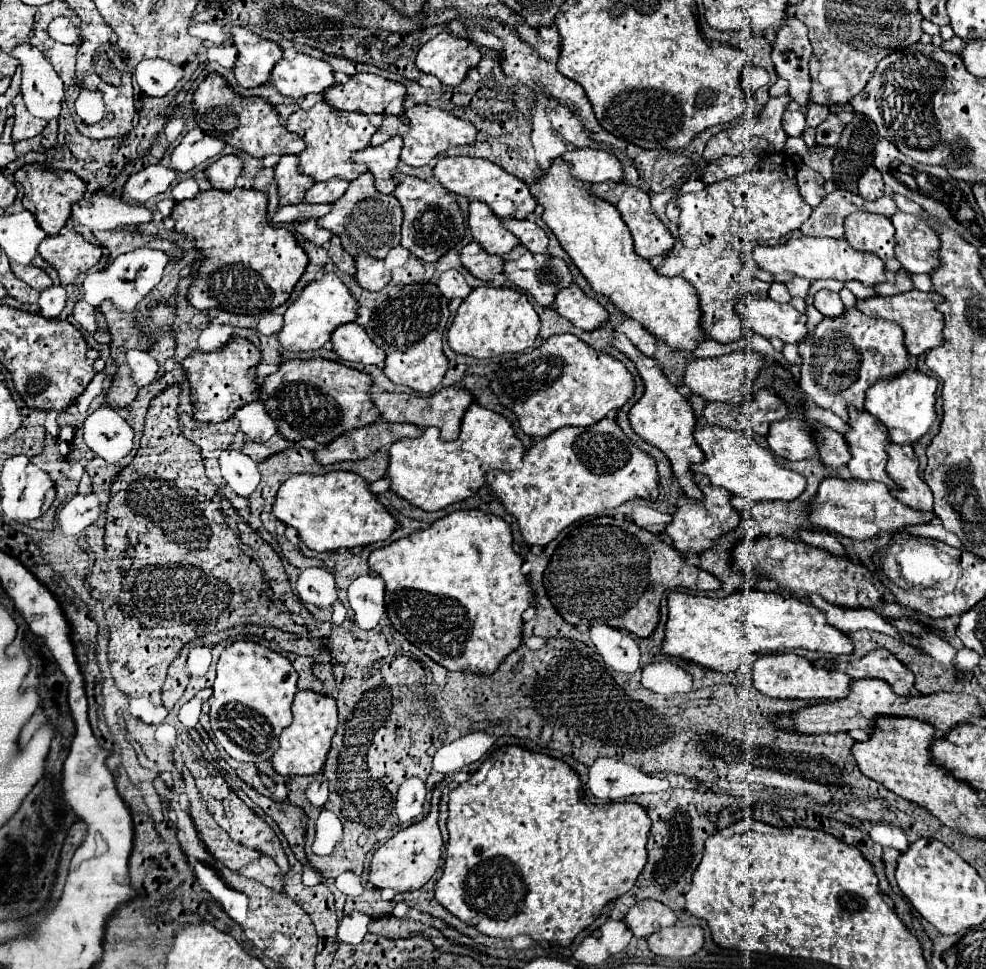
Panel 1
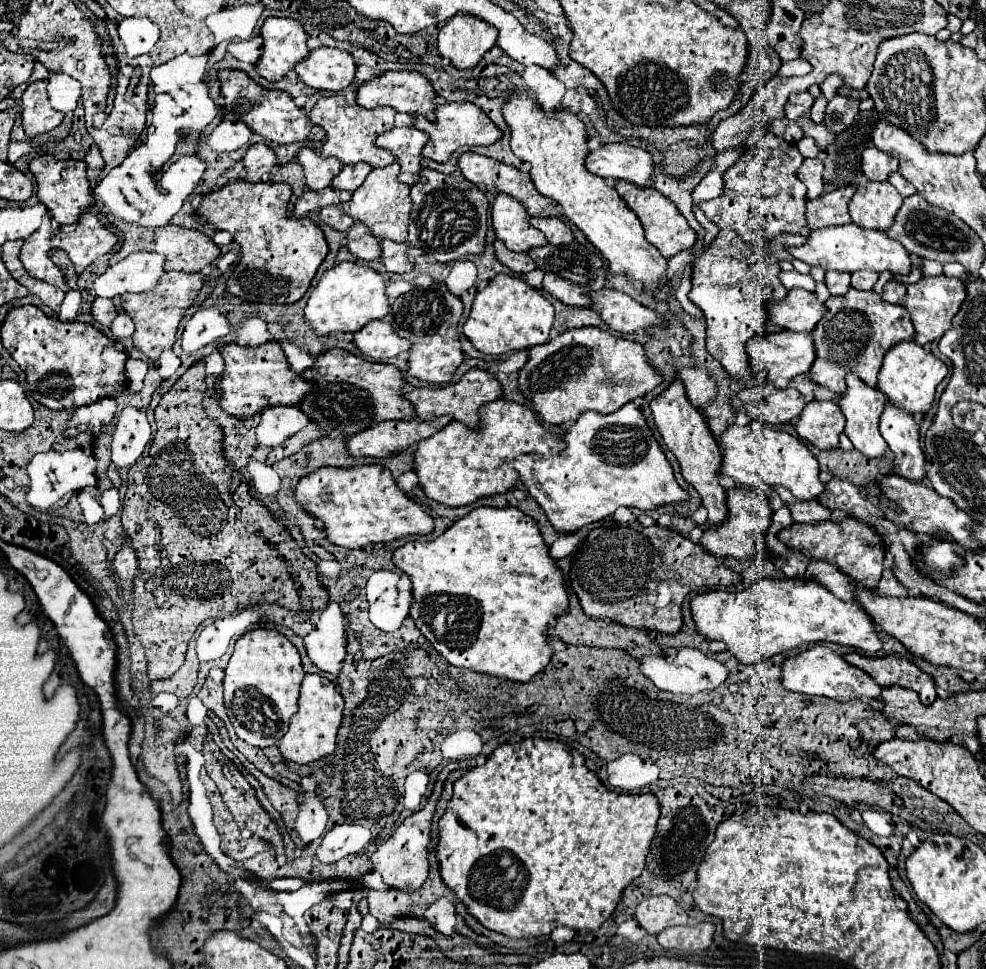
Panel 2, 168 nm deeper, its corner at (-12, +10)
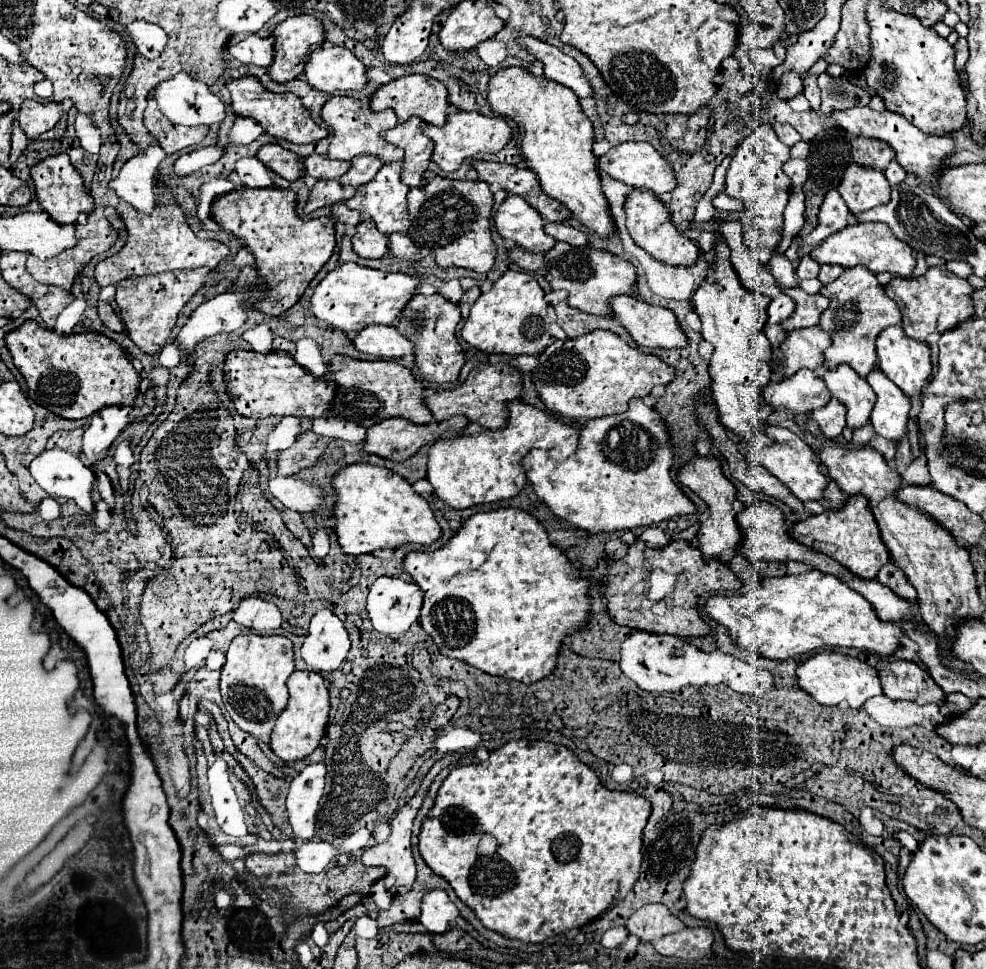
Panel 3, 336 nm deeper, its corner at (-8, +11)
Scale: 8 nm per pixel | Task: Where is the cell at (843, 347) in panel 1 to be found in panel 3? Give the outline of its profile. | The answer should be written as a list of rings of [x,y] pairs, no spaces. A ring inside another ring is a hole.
[[[865,266],[847,268],[835,282],[821,288],[821,294],[831,300],[829,308],[821,316],[821,328],[833,332],[833,346],[825,352],[825,368],[835,368],[839,364],[849,364],[859,376],[867,376],[877,364],[875,338],[883,328],[901,324],[901,310],[895,300],[891,300],[883,286],[877,282],[875,274]]]

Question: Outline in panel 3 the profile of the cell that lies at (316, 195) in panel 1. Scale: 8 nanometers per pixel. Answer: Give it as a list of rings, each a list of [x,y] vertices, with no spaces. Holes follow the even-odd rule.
[[[359,154],[351,160],[351,168],[345,176],[339,178],[339,182],[343,186],[353,186],[353,188],[359,188],[361,184],[367,184],[379,170],[381,170],[383,162],[373,156],[373,154]]]

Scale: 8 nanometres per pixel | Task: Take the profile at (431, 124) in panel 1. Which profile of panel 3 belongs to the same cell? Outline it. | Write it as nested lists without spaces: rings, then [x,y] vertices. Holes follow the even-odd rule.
[[[459,110],[457,114],[451,114],[447,118],[447,124],[437,128],[437,126],[427,126],[425,134],[435,142],[435,152],[433,152],[433,162],[445,170],[445,172],[455,172],[465,158],[471,158],[479,152],[483,154],[495,154],[499,152],[501,148],[505,148],[505,144],[511,140],[513,136],[513,130],[511,126],[507,124],[505,118],[499,118],[499,116],[483,116],[479,112],[463,112]]]

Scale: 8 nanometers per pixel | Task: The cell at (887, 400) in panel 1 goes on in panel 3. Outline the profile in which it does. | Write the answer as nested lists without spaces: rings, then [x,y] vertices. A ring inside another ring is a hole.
[[[889,326],[885,328],[875,342],[877,348],[877,362],[879,368],[907,394],[907,396],[919,396],[921,390],[925,388],[925,384],[929,382],[931,376],[931,350],[927,346],[927,342],[921,340],[913,340],[909,338],[901,326]]]

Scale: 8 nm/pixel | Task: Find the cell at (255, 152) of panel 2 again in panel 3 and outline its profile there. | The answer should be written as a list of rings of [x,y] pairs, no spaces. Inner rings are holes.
[[[267,144],[257,152],[257,158],[273,172],[277,172],[281,178],[293,182],[303,176],[303,160],[291,150],[285,150],[279,144]]]

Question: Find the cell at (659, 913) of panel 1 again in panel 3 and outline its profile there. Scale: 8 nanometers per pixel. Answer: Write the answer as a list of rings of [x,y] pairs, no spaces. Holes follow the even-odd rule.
[[[661,904],[643,906],[641,910],[637,910],[627,920],[629,934],[637,936],[641,942],[653,942],[653,940],[657,940],[661,936],[679,932],[683,928],[685,928],[685,924]]]

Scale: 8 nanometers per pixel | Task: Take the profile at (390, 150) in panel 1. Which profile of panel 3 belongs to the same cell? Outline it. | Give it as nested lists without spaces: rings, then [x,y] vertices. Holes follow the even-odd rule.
[[[413,116],[407,122],[397,124],[393,130],[381,134],[387,142],[397,144],[405,150],[401,180],[409,188],[425,184],[423,172],[427,170],[433,154],[433,140],[423,134],[423,126],[425,122],[419,116]]]

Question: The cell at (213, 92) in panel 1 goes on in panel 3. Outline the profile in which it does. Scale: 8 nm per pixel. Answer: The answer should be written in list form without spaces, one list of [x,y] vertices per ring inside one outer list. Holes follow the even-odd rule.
[[[245,76],[245,78],[239,78],[239,80],[229,80],[227,82],[227,90],[231,92],[233,112],[237,116],[253,118],[257,124],[263,126],[263,130],[269,136],[285,138],[285,140],[289,140],[293,144],[311,144],[311,142],[319,142],[321,138],[327,136],[327,130],[313,122],[309,110],[301,104],[301,98],[297,98],[295,94],[275,94],[275,92],[269,92],[253,76]]]

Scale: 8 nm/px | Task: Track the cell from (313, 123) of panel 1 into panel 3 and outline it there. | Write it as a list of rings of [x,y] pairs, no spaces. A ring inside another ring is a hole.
[[[333,96],[321,110],[323,120],[327,126],[333,128],[333,140],[329,144],[329,158],[335,160],[351,160],[357,154],[375,154],[383,162],[393,162],[403,158],[403,150],[399,146],[393,146],[381,138],[383,130],[395,128],[397,126],[397,116],[393,110],[383,110],[383,112],[373,112],[369,108],[369,102],[361,102],[357,98],[347,98],[347,96]]]

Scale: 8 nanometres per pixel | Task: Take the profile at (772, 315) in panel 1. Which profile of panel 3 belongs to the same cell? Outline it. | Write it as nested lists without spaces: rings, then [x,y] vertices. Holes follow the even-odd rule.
[[[789,288],[785,290],[787,296],[791,296],[797,304],[795,312],[791,318],[787,318],[781,326],[791,332],[791,330],[801,330],[801,328],[811,328],[819,324],[821,314],[827,310],[829,306],[829,298],[821,296],[821,294],[807,294],[801,288]]]

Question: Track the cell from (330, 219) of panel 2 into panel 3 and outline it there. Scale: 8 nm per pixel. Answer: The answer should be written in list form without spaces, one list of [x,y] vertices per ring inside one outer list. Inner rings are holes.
[[[345,202],[335,204],[335,206],[331,208],[331,212],[333,212],[333,218],[337,218],[339,222],[343,222],[343,224],[347,224],[347,226],[357,226],[357,224],[363,220],[363,218],[361,218],[361,214],[359,214],[357,210],[347,208],[347,206],[345,206]]]

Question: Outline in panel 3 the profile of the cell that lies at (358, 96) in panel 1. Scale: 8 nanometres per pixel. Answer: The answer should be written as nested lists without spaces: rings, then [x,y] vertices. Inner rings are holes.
[[[409,74],[409,76],[403,76],[403,78],[397,78],[393,80],[391,84],[385,84],[381,86],[373,98],[371,98],[371,110],[379,112],[379,110],[385,110],[385,108],[391,108],[395,110],[397,118],[403,122],[403,120],[409,120],[411,116],[419,116],[423,118],[427,124],[433,124],[433,126],[443,126],[447,122],[447,108],[449,108],[449,100],[447,100],[449,92],[445,88],[443,82],[439,80],[433,80],[433,78],[425,78],[425,76],[419,76],[419,74]]]

